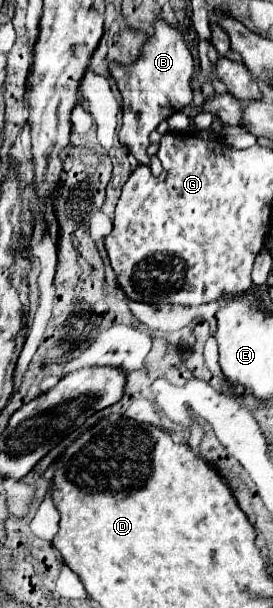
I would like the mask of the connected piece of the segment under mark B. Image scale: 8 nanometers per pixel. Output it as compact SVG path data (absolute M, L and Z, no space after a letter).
M158 16L154 20L154 32L148 36L138 58L130 64L110 62L110 74L122 94L124 120L120 128L120 142L134 154L138 162L150 164L148 134L156 130L162 120L192 102L190 80L194 74L194 60L182 38L182 32Z

